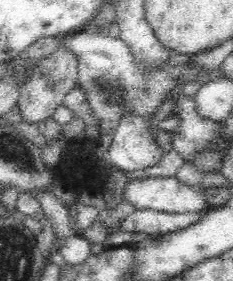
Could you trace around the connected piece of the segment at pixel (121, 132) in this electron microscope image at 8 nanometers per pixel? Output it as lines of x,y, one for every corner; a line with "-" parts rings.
123,114
113,131
108,161
125,173
157,165
165,155
155,142
148,122
135,114

